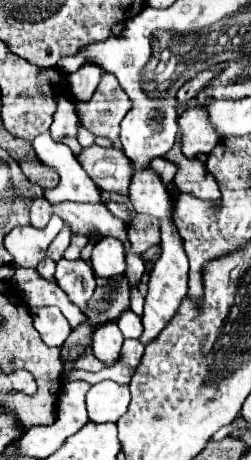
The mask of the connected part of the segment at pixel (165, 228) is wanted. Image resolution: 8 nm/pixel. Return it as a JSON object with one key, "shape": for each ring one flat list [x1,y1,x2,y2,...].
{"shape":[[162,221,160,233,162,233,162,241,160,241,162,255,154,263,148,281,148,295,144,299,144,315,142,315,144,333,140,335,140,343,144,345,150,343,164,329,164,325,168,325,168,321,176,315,180,303,188,293,188,258,182,249,182,239,180,235,176,235,176,227,172,227,172,221]]}

